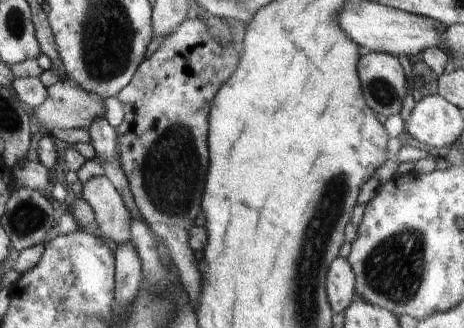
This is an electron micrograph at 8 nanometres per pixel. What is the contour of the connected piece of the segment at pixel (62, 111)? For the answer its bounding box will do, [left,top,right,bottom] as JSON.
[33,79,106,131]

